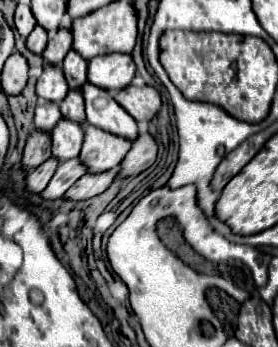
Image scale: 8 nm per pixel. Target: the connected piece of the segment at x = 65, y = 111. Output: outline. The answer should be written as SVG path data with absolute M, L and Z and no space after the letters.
M71 88L69 94L65 96L63 104L61 106L61 114L71 118L71 120L79 120L81 124L85 122L85 116L83 116L83 90L81 88Z

